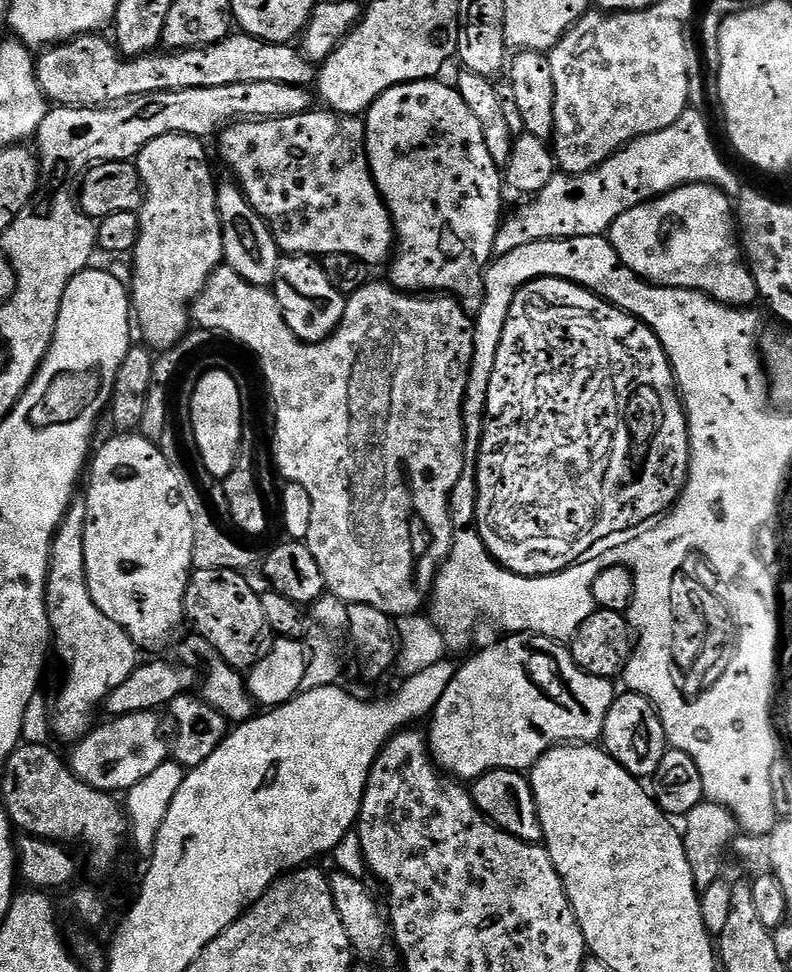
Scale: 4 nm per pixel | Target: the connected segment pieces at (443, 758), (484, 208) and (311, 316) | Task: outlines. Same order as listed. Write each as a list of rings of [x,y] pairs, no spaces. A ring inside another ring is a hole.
[[[513,632],[503,638],[477,656],[467,657],[464,669],[453,675],[451,686],[430,717],[430,751],[437,765],[464,782],[474,782],[495,768],[527,773],[542,754],[559,744],[599,741],[618,695],[609,677],[595,676],[580,666],[567,643],[539,636],[537,632]]]
[[[439,79],[415,80],[409,84],[399,84],[386,94],[378,97],[368,108],[366,113],[366,139],[368,141],[368,161],[372,167],[372,176],[380,188],[380,194],[388,205],[394,221],[394,232],[398,237],[398,247],[394,252],[392,264],[392,287],[409,294],[451,294],[461,302],[468,300],[479,301],[484,294],[484,274],[491,265],[496,250],[496,235],[502,223],[500,211],[504,208],[504,192],[506,180],[502,175],[501,165],[490,154],[486,144],[486,134],[482,130],[482,122],[474,118],[470,106],[462,98],[462,94],[455,87],[448,84],[439,84]]]
[[[288,254],[281,259],[274,291],[294,334],[307,344],[321,344],[339,328],[348,308],[345,293],[336,287],[332,273],[315,256]]]

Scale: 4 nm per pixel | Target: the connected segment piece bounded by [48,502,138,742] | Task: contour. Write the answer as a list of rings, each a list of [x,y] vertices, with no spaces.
[[[73,503],[69,508],[67,516],[56,530],[56,538],[52,541],[52,558],[48,566],[48,621],[52,627],[54,637],[54,652],[60,655],[64,663],[64,685],[60,688],[60,697],[54,700],[54,732],[67,742],[75,742],[83,739],[91,732],[97,723],[96,711],[101,711],[104,700],[130,674],[135,670],[138,663],[138,649],[136,643],[114,622],[98,608],[94,598],[88,589],[88,578],[86,576],[86,542],[84,535],[88,526],[88,509],[83,503]]]

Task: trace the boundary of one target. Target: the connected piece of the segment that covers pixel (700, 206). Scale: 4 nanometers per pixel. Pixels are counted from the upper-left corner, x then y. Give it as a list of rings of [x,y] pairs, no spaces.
[[[683,184],[682,187],[667,192],[655,200],[649,200],[647,204],[639,204],[630,210],[626,210],[626,214],[622,214],[612,223],[610,229],[610,241],[617,251],[621,254],[625,264],[633,268],[638,275],[644,277],[647,281],[654,285],[662,287],[688,288],[690,291],[707,292],[713,299],[720,301],[721,304],[730,304],[734,308],[747,309],[749,306],[757,303],[758,293],[756,290],[756,279],[752,277],[752,269],[746,263],[745,253],[742,251],[741,241],[738,239],[738,220],[734,215],[734,204],[728,201],[729,193],[725,189],[717,188],[714,184]]]

